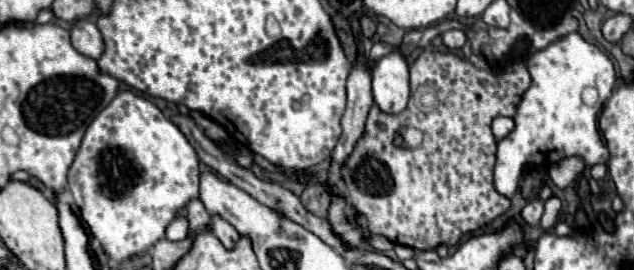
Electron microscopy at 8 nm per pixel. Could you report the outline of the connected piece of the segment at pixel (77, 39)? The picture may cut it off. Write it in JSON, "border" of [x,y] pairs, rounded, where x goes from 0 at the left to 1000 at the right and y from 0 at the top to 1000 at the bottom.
{"border":[[[123,70],[114,100],[114,167],[123,196],[155,219],[164,189],[164,152],[158,130],[158,107],[145,70]]]}

